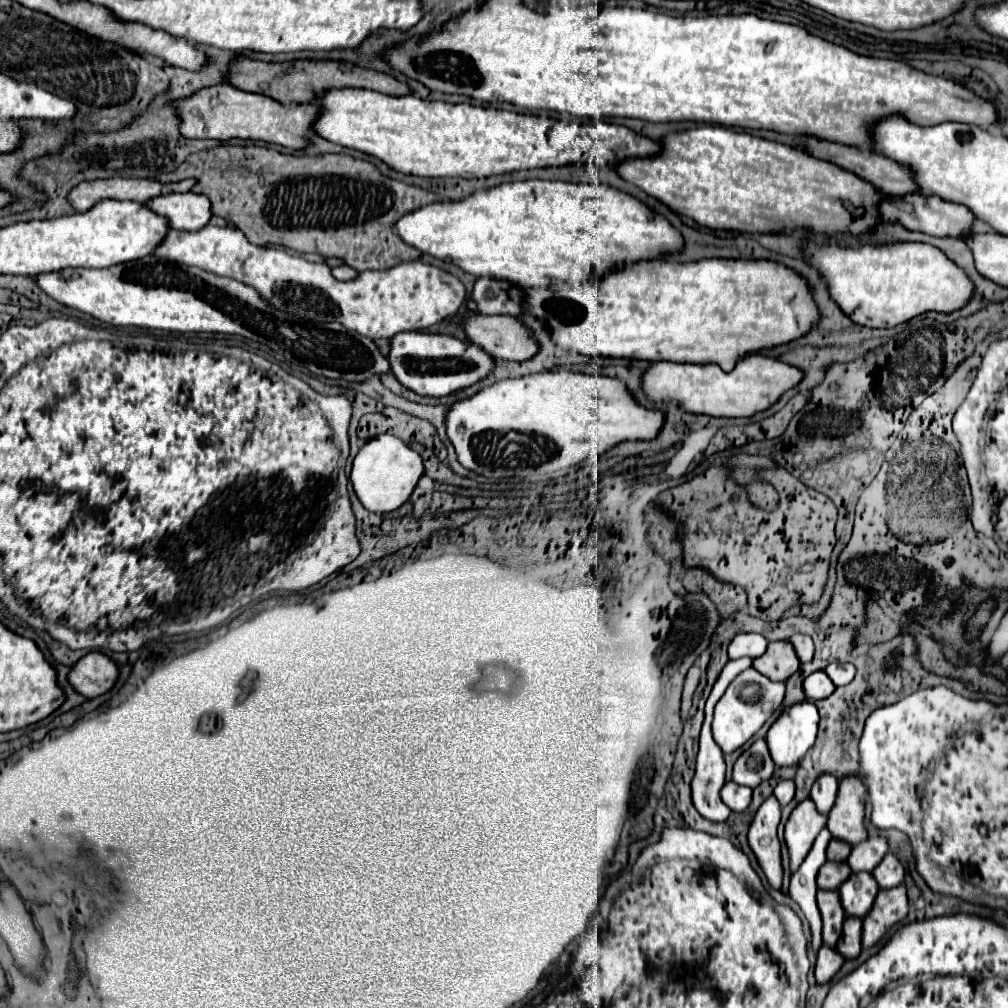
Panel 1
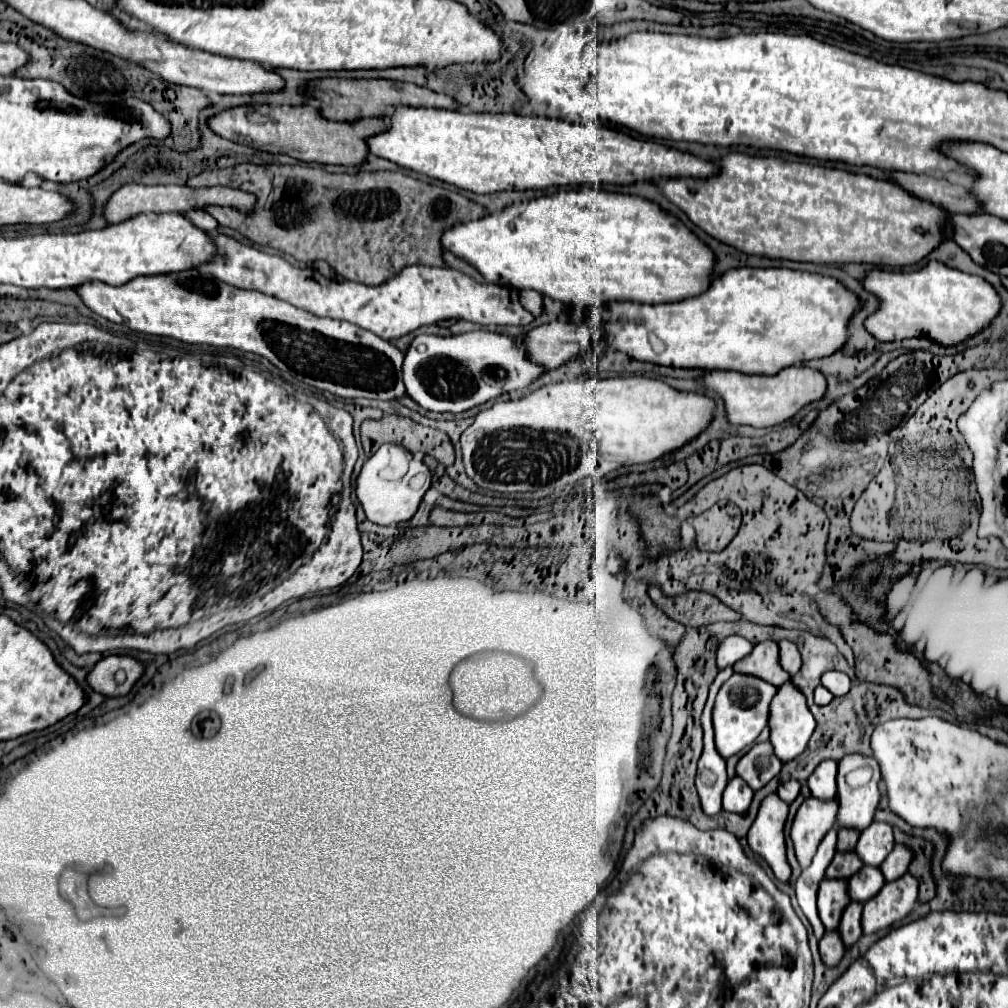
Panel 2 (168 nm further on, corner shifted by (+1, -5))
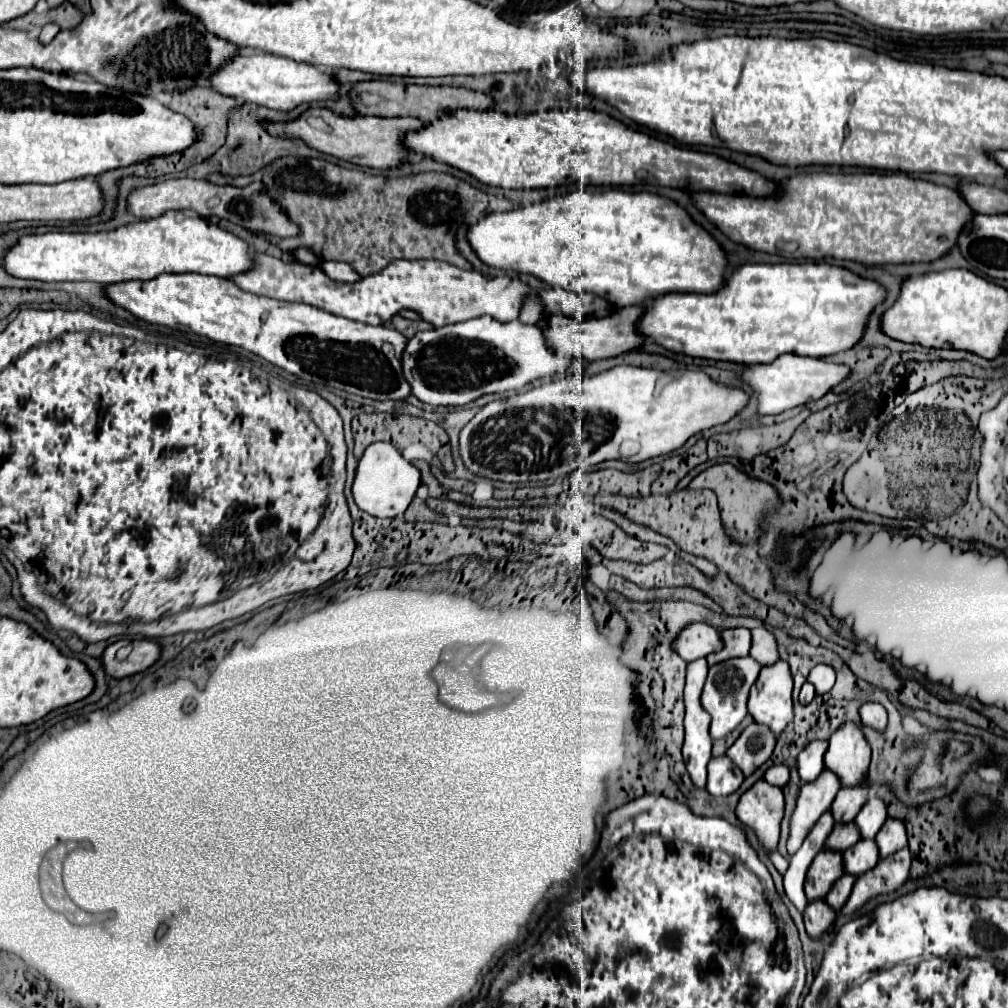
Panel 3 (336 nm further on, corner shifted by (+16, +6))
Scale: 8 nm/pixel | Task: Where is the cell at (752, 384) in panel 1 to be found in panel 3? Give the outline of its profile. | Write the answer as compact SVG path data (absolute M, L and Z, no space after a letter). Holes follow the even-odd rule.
M782 354L772 364L750 366L742 374L744 382L748 382L752 388L758 390L760 414L780 414L784 410L802 406L810 400L818 400L824 394L832 392L848 376L850 376L850 366L846 366L846 364L834 364L834 362L826 362L820 358L794 356L794 354Z

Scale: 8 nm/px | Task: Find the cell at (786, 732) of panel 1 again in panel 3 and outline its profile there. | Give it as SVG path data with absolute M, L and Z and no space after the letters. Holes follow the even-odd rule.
M784 660L760 670L758 680L750 688L748 712L756 722L780 734L794 716L792 710L792 674Z

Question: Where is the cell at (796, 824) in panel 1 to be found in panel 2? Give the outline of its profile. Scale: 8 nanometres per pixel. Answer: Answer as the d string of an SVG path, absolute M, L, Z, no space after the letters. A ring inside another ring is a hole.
M809 797L799 807L791 825L791 841L801 869L805 869L811 863L819 841L835 825L835 815L837 815L837 801L825 803Z

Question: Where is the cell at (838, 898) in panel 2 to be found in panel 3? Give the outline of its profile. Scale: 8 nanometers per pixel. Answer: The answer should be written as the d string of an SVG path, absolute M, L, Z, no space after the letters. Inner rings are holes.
M824 848L816 860L810 864L806 874L806 896L808 900L824 898L832 884L844 874L844 862L840 852Z

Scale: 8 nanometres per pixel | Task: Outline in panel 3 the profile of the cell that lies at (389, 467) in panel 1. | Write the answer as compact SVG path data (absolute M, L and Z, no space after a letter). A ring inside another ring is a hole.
M374 442L364 452L362 460L358 462L356 480L352 486L354 500L360 510L368 512L376 518L396 518L406 512L410 506L416 490L420 486L420 472L412 466L404 456L388 442Z

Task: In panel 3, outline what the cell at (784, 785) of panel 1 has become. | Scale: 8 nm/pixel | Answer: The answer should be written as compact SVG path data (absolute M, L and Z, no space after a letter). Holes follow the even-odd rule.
M774 764L774 766L770 766L770 768L766 770L764 778L766 778L770 784L782 788L782 786L790 780L790 768L788 768L786 764Z

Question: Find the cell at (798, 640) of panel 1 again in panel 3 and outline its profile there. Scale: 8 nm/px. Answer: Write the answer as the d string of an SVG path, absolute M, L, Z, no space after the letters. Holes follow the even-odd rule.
M764 626L752 630L752 648L750 648L750 656L752 656L754 660L758 660L762 666L774 664L774 662L778 660L776 640L774 640L774 636L772 636Z

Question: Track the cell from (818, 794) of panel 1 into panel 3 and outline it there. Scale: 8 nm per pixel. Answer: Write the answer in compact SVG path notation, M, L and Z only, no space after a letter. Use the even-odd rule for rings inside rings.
M812 740L798 756L798 772L802 782L812 782L824 770L824 752L828 748L826 740Z

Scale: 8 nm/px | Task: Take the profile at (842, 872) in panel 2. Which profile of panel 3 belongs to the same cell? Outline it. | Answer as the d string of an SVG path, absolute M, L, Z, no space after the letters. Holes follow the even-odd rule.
M854 822L836 824L834 830L830 832L828 840L826 840L826 848L844 852L844 850L850 848L852 844L856 844L858 840L860 840L860 832L856 832L856 824L854 824Z

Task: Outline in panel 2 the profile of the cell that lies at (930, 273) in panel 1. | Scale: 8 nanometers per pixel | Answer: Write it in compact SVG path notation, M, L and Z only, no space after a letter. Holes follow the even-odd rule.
M929 261L917 271L871 269L861 285L879 301L877 311L865 319L865 329L879 341L929 335L943 345L955 345L989 325L1001 305L999 295L985 279L955 271L939 261Z

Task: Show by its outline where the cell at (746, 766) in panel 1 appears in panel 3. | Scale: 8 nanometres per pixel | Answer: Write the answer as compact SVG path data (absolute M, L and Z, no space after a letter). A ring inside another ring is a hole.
M754 722L742 730L738 740L728 748L726 754L744 772L744 776L750 776L758 766L762 766L772 756L774 746L776 734L768 730L768 726Z

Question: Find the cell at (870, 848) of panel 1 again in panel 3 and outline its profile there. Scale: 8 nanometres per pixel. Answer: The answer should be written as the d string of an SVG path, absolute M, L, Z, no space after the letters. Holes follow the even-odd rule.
M874 796L864 804L864 808L860 810L860 814L856 816L854 822L858 824L862 838L874 838L886 818L888 818L888 812L886 812L884 800Z

